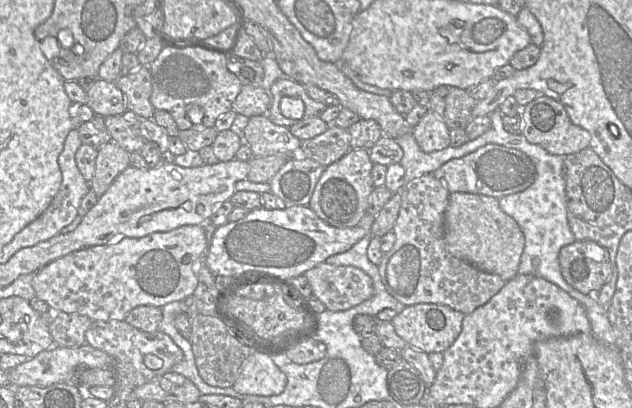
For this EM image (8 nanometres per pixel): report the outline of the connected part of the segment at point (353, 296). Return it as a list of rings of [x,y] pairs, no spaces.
[[[322,262],[304,273],[313,295],[329,311],[345,311],[371,298],[373,282],[353,266]]]

